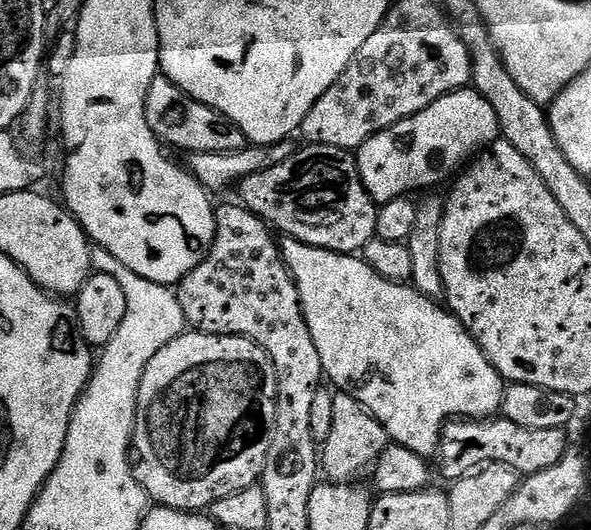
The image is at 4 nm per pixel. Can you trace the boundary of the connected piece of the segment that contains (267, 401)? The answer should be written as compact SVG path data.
M187 330L180 338L168 342L164 350L152 354L148 366L144 370L144 378L140 378L138 391L138 409L134 423L134 439L132 441L132 467L138 485L145 490L147 497L155 505L163 508L175 508L181 512L201 513L208 510L220 498L228 498L228 494L236 494L245 488L253 488L262 479L262 471L266 468L268 450L272 446L272 438L276 430L278 417L278 379L272 358L256 342L246 336L217 336L197 330Z

